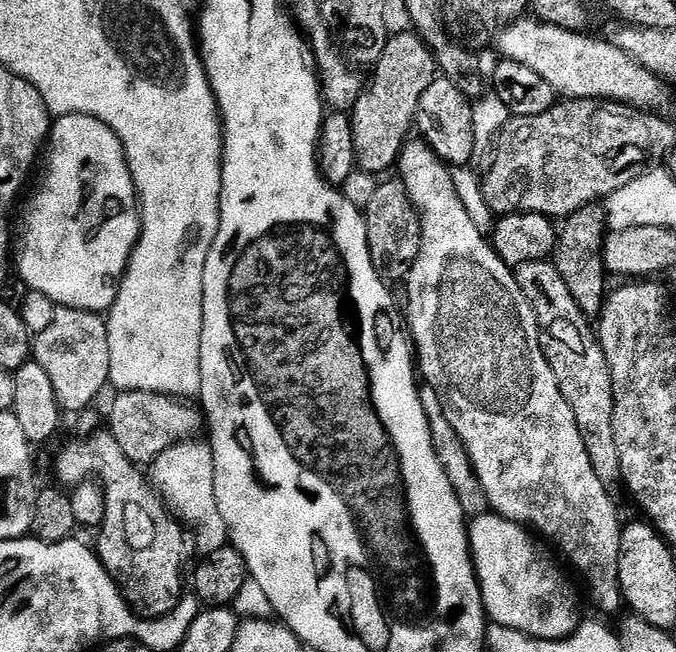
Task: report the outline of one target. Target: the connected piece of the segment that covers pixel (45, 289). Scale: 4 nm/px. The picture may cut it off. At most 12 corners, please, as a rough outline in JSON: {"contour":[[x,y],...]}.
{"contour":[[51,125],[15,271],[107,313],[140,239],[124,147]]}

